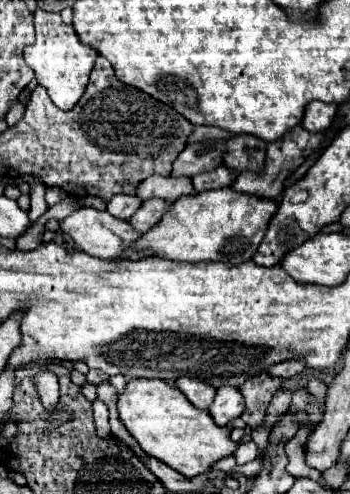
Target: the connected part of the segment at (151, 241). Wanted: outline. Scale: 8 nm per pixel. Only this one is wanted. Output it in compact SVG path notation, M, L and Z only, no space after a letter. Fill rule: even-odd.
M220 188L220 190L206 190L196 196L184 196L172 204L172 208L166 212L162 222L154 228L148 230L134 250L144 250L150 248L154 256L166 258L166 260L176 260L176 262L230 262L230 264L240 264L252 260L254 252L258 250L270 220L278 212L278 202L276 200L266 200L266 198L250 198L250 194L238 194L236 190L230 188Z

